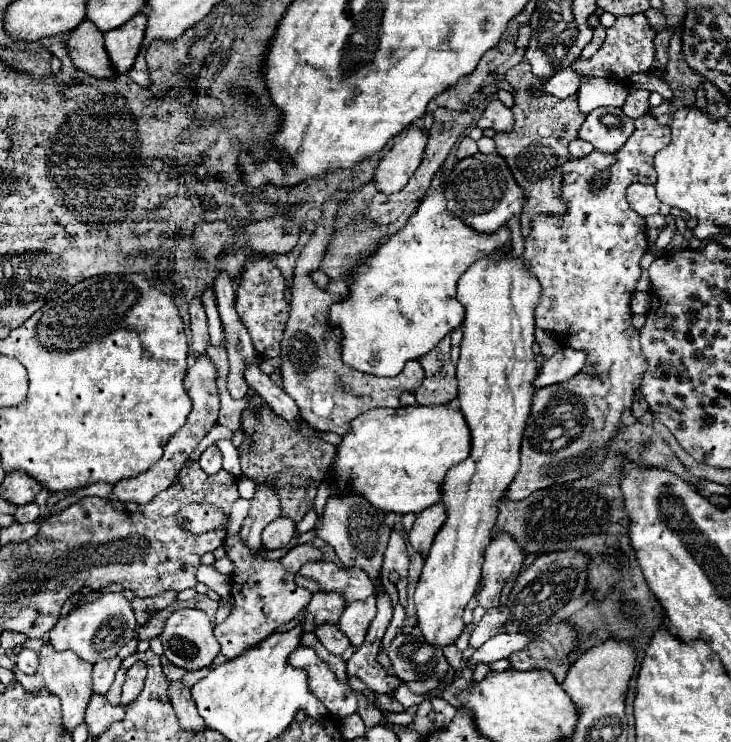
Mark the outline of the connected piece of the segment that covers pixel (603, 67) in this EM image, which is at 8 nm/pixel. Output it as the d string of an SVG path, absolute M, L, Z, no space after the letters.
M644 13L628 15L628 17L618 17L616 23L606 29L606 39L602 47L596 51L596 55L588 61L576 61L574 69L586 77L586 75L596 75L596 77L610 77L610 79L628 79L634 73L648 71L654 59L654 31L648 25L648 19Z

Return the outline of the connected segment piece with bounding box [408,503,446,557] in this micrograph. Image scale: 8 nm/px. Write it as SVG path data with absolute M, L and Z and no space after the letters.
M436 503L434 507L428 507L424 513L416 515L416 521L414 521L412 529L408 531L408 541L422 557L428 555L428 549L434 541L434 535L442 527L444 519L446 519L446 515L444 515L442 503Z

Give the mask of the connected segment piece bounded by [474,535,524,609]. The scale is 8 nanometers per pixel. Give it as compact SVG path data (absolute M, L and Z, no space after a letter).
M510 535L494 537L486 549L480 589L474 595L478 607L484 609L498 607L502 589L506 587L508 579L522 569L522 565L524 565L524 555L520 547L516 547L516 543L510 539Z

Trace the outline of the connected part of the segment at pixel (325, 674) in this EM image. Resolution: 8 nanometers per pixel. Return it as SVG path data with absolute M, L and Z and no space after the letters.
M298 647L296 651L290 653L288 663L308 673L310 691L326 705L330 713L340 717L356 713L356 693L348 685L342 685L336 681L334 673L316 655L314 649Z

